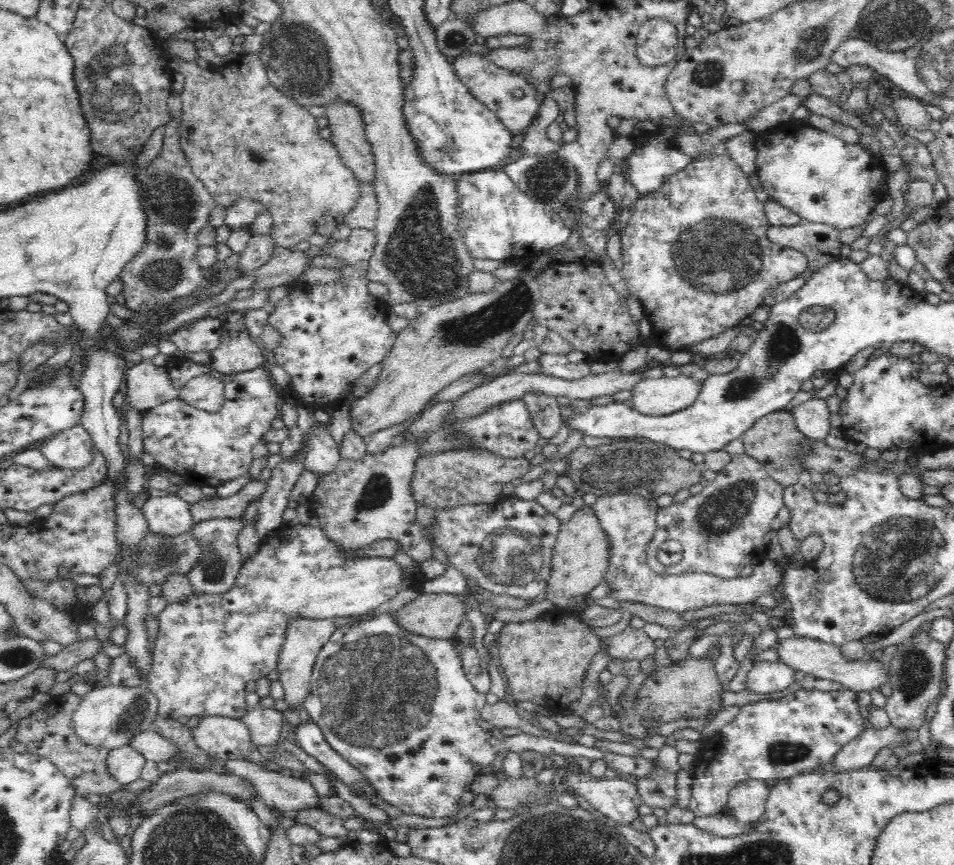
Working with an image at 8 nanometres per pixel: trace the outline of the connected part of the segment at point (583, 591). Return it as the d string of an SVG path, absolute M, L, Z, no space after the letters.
M591 506L578 508L568 521L562 521L556 544L553 546L551 575L546 596L555 607L567 608L574 596L588 595L604 581L609 565L609 540Z

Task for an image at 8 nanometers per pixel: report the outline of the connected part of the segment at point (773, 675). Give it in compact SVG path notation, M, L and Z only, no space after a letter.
M756 662L748 673L746 690L770 694L786 690L796 681L796 672L782 662Z

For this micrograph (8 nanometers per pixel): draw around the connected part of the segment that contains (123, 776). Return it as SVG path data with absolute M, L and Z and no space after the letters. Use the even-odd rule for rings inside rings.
M129 744L114 748L109 752L107 758L108 774L120 786L126 786L126 784L132 784L132 782L140 780L145 762L145 757L132 749Z

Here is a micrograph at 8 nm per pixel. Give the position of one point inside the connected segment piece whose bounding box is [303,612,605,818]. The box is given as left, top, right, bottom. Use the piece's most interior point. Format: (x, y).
(397, 706)

